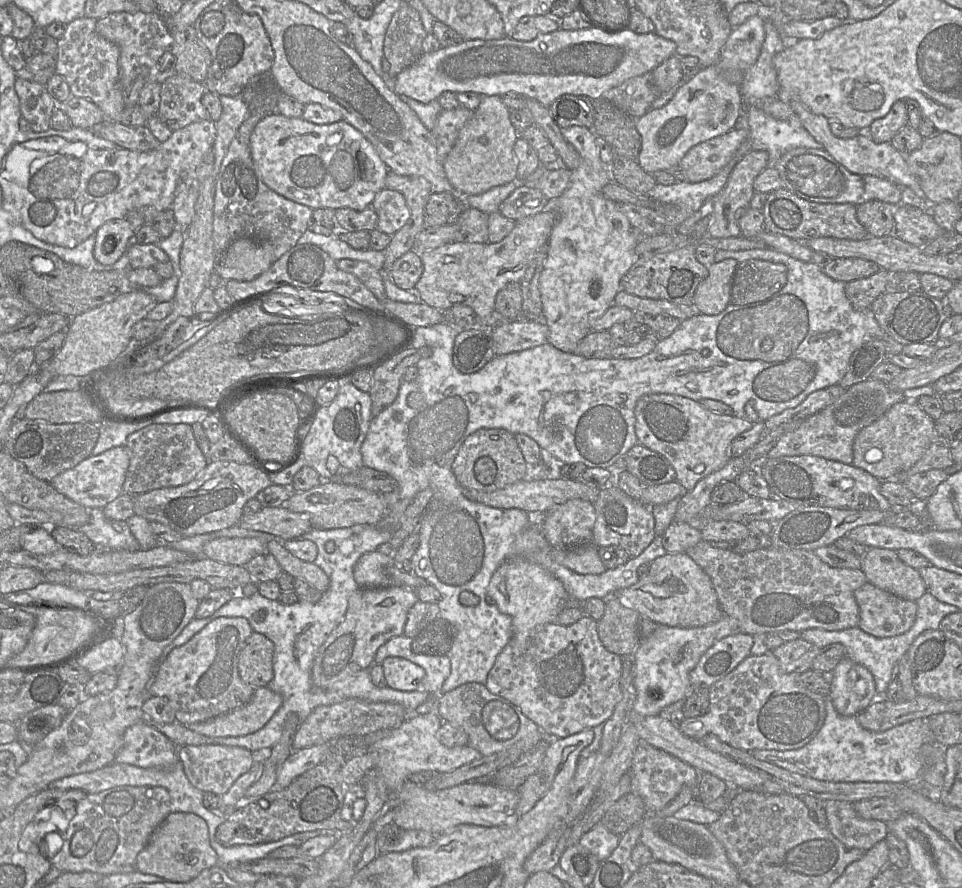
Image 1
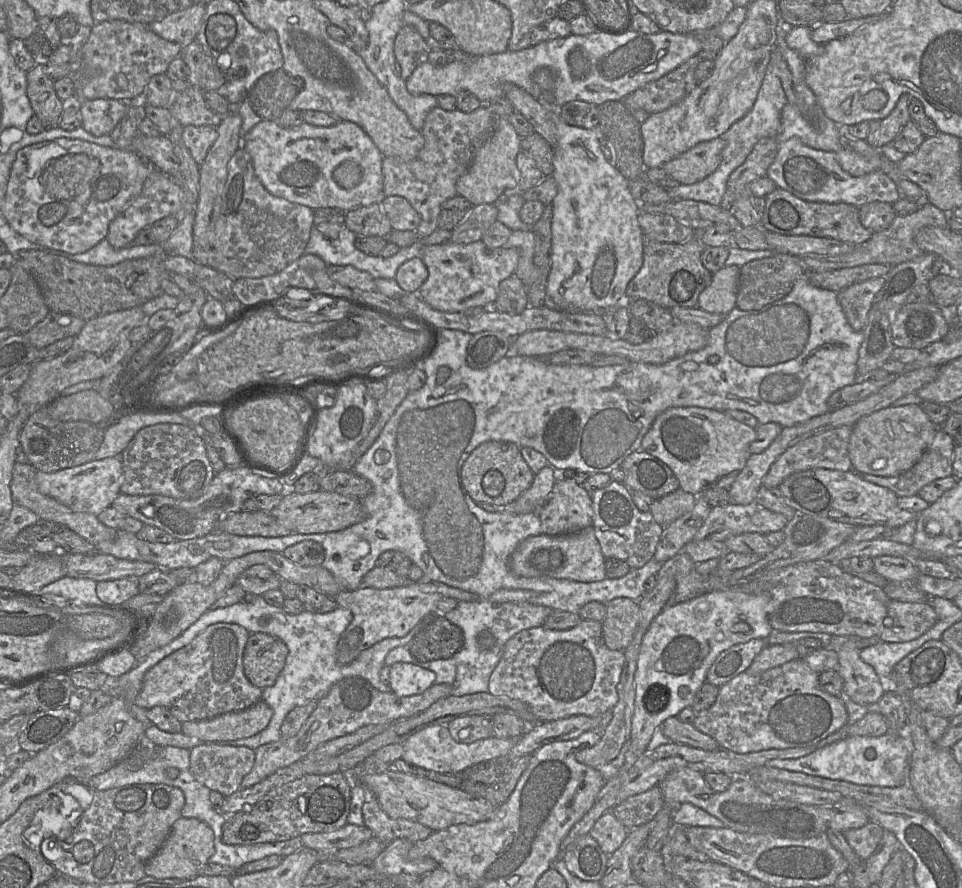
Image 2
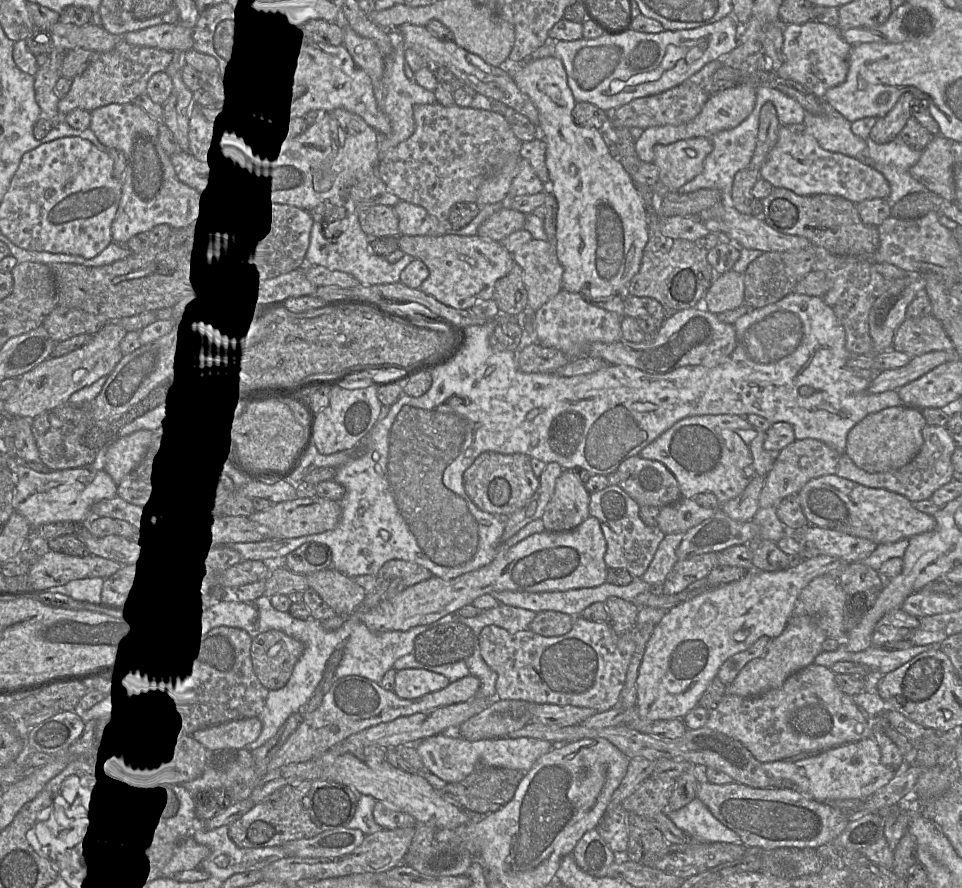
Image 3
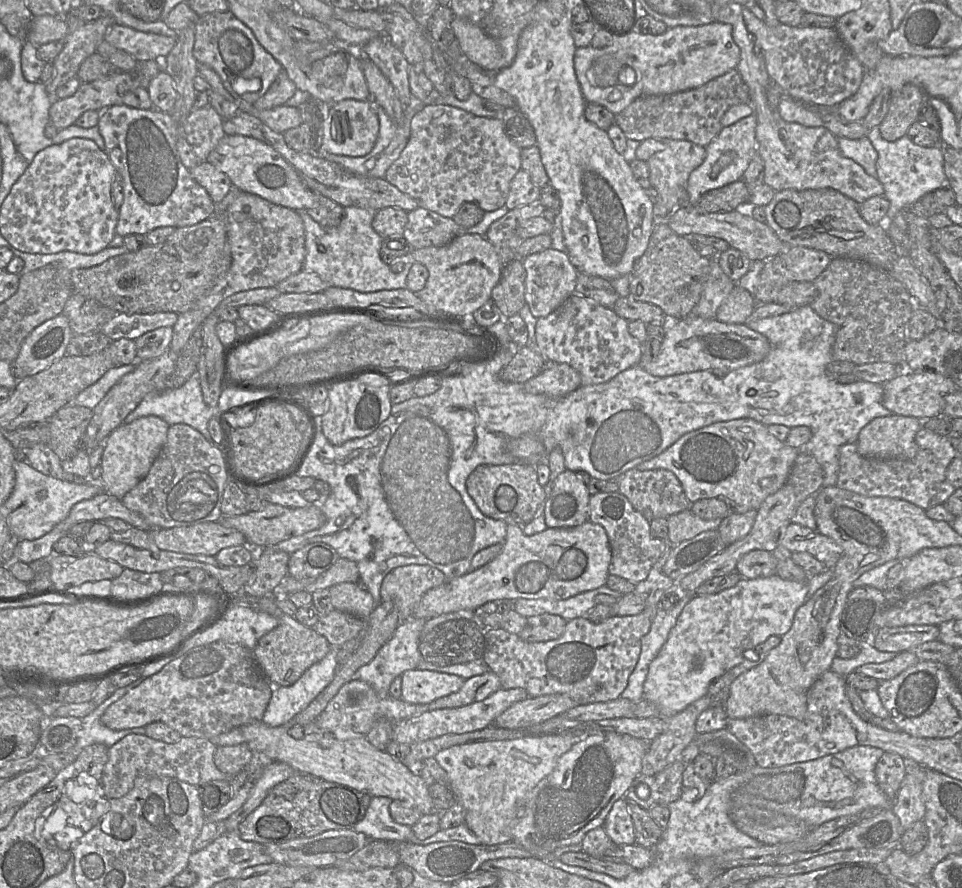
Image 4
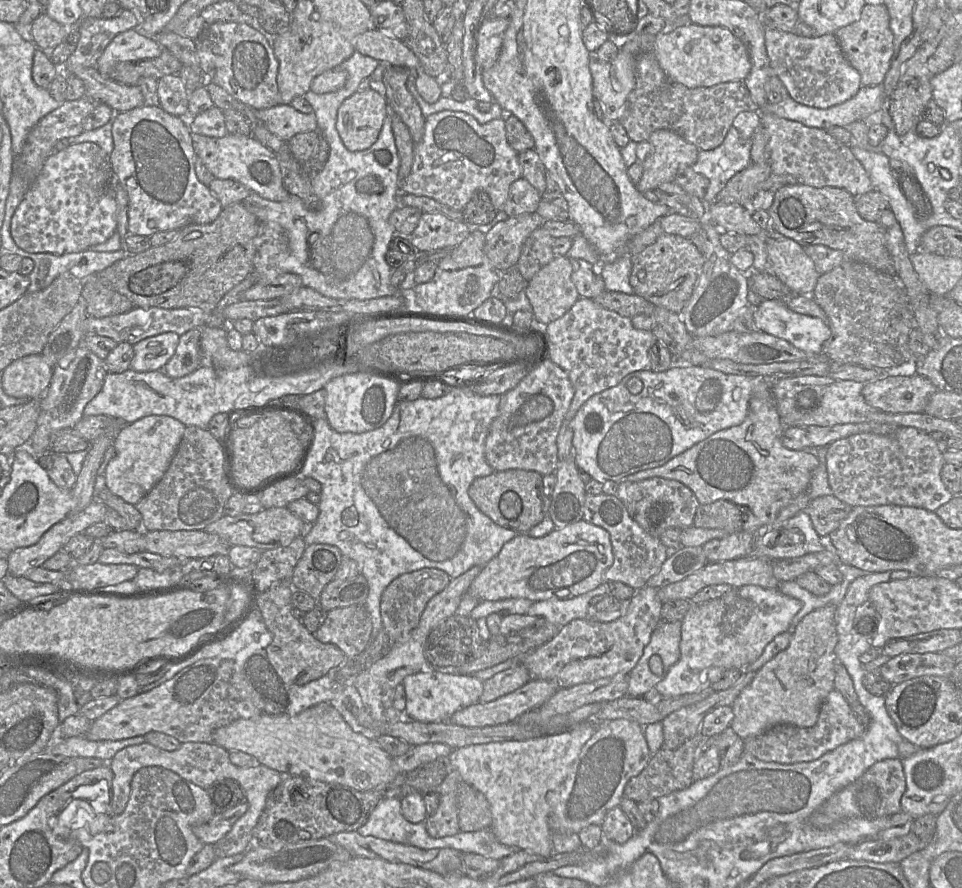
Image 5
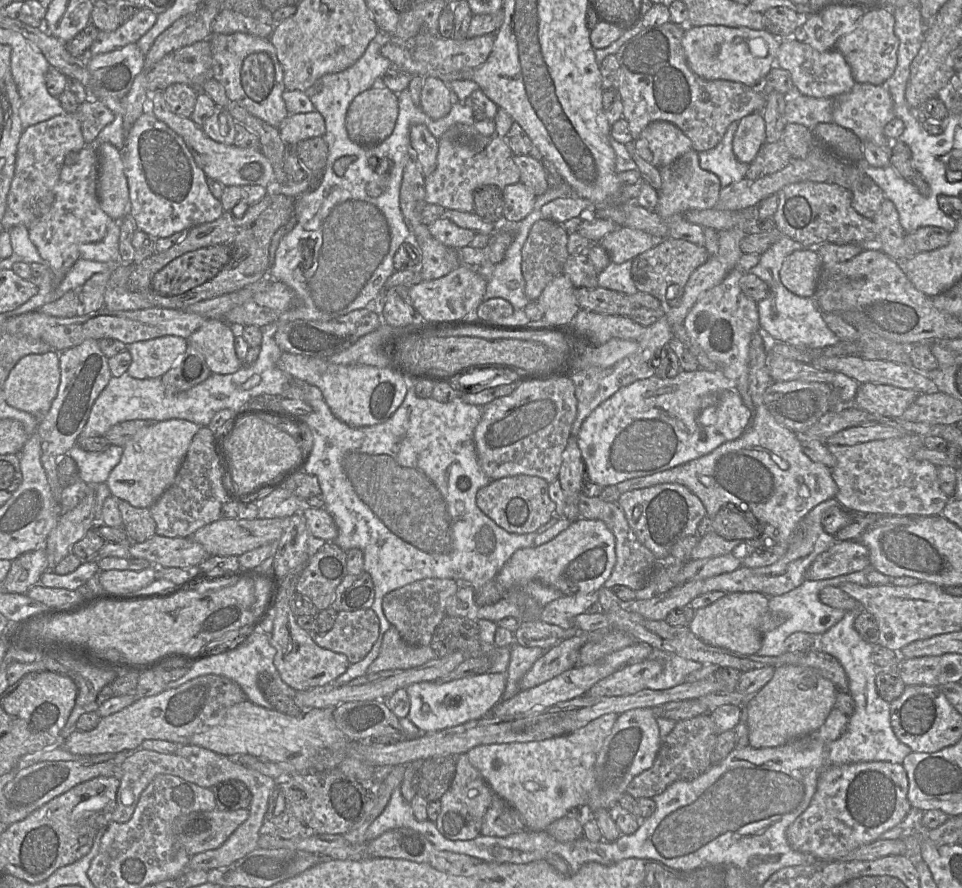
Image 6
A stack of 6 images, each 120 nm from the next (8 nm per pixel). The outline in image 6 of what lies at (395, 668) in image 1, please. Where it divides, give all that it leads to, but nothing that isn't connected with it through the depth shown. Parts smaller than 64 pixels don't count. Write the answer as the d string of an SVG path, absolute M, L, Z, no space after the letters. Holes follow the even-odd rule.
M485 673L445 683L425 681L411 684L406 688L410 699L407 718L423 733L436 732L481 719L502 700L506 683L506 673Z

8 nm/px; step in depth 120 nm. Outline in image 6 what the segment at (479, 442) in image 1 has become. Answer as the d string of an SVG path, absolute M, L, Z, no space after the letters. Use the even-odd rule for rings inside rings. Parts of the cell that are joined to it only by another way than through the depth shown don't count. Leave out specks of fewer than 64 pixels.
M517 475L492 480L476 493L479 509L499 527L510 533L533 533L553 516L556 505L550 499L548 484L537 476Z

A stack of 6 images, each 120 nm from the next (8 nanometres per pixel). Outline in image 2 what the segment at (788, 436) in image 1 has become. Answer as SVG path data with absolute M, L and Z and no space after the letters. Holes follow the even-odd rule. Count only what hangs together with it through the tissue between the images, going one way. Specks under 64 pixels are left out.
M841 426L832 430L803 439L789 447L772 464L763 477L762 485L767 488L778 488L781 482L793 473L823 468L838 471L851 471L852 465L848 455L848 445L853 426Z

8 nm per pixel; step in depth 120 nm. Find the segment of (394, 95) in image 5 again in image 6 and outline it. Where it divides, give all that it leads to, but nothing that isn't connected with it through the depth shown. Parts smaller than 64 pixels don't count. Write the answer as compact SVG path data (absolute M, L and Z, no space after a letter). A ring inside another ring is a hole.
M417 124L410 129L410 141L423 176L429 176L437 167L437 139L425 125Z

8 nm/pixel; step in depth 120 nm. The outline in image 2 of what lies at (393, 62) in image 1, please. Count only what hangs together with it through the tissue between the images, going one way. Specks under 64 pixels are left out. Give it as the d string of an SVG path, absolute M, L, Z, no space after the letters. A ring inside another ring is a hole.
M403 25L396 35L393 51L395 73L406 80L417 66L428 61L429 45L414 27Z

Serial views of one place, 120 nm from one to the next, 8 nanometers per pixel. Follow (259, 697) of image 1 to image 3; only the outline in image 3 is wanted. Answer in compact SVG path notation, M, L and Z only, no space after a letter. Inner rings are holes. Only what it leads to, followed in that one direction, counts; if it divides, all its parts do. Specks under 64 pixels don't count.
M259 717L240 718L209 726L192 733L192 737L209 751L246 748L262 731Z

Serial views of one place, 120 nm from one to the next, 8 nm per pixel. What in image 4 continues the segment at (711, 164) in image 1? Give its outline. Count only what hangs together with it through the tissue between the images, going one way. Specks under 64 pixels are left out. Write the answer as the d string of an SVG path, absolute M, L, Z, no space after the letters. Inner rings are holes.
M666 140L665 148L652 154L646 161L649 167L649 182L654 194L653 226L667 223L669 216L680 205L681 192L685 189L689 175L705 159L706 148L687 140Z

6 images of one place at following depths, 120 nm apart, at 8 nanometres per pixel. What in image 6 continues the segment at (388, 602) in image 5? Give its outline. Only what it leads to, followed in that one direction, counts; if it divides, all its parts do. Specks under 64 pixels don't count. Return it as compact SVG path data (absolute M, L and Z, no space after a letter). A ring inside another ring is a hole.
M426 578L407 584L387 593L382 601L383 611L400 633L402 639L414 646L428 646L436 627L447 616L446 605L461 582L453 579Z

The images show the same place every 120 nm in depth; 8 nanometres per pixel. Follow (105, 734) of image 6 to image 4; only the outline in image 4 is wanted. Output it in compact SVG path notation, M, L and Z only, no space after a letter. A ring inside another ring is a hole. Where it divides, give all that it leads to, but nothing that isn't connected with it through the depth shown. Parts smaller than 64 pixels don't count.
M215 641L178 654L158 673L147 677L140 685L111 704L103 713L101 723L112 730L124 730L145 727L152 722L163 722L182 737L211 739L233 728L261 722L273 690L274 685L267 676L256 673L251 650L238 643Z

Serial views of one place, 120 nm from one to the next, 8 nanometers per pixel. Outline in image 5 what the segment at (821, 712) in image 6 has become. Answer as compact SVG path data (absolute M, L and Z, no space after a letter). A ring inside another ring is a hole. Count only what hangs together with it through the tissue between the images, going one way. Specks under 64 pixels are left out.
M827 605L807 614L792 632L788 647L755 672L752 682L741 691L731 707L734 717L730 726L740 738L745 740L760 735L776 725L787 724L805 728L816 724L822 703L835 689L835 647L838 642L836 611L837 606Z

